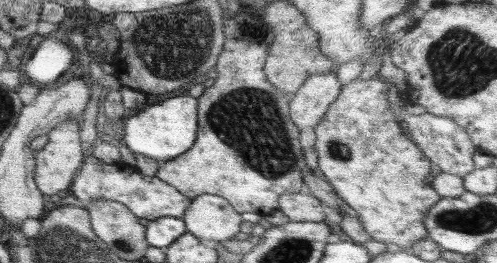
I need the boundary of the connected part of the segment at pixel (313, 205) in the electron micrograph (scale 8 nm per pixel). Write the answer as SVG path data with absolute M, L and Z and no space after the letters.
M283 193L278 201L278 209L288 217L289 221L322 222L325 220L322 201L310 194Z

